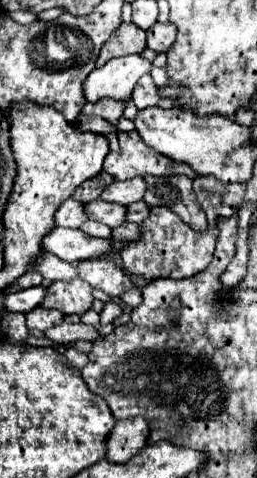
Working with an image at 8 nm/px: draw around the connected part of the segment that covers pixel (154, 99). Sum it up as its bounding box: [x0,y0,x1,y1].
[133,74,159,108]

